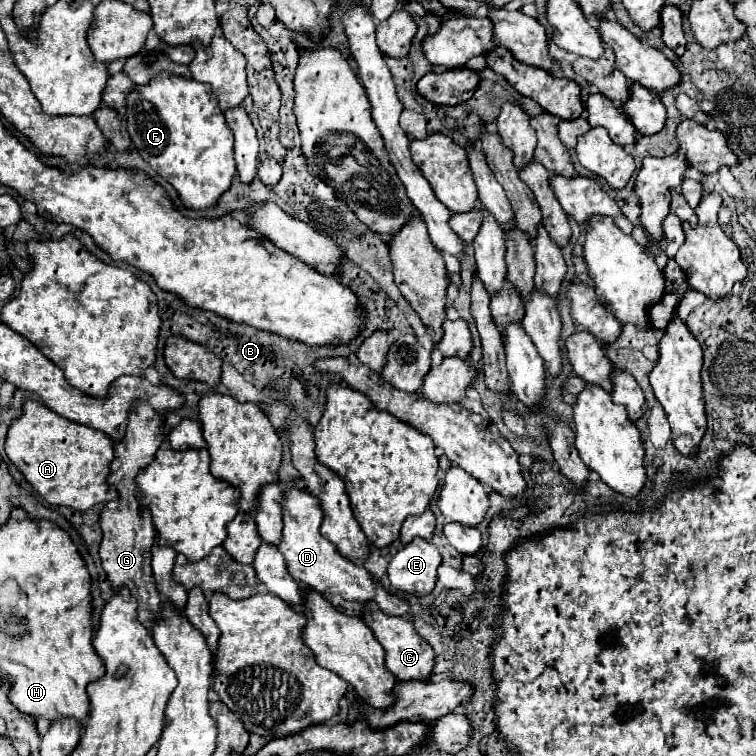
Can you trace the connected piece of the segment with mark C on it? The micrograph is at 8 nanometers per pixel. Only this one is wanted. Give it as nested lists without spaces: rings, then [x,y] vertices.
[[[363,613],[363,621],[371,627],[377,641],[385,647],[385,663],[387,669],[399,679],[399,681],[411,681],[411,679],[429,679],[429,673],[433,669],[433,647],[415,631],[413,621],[405,617],[391,617],[387,613],[379,613],[379,619],[373,619],[371,613]]]

